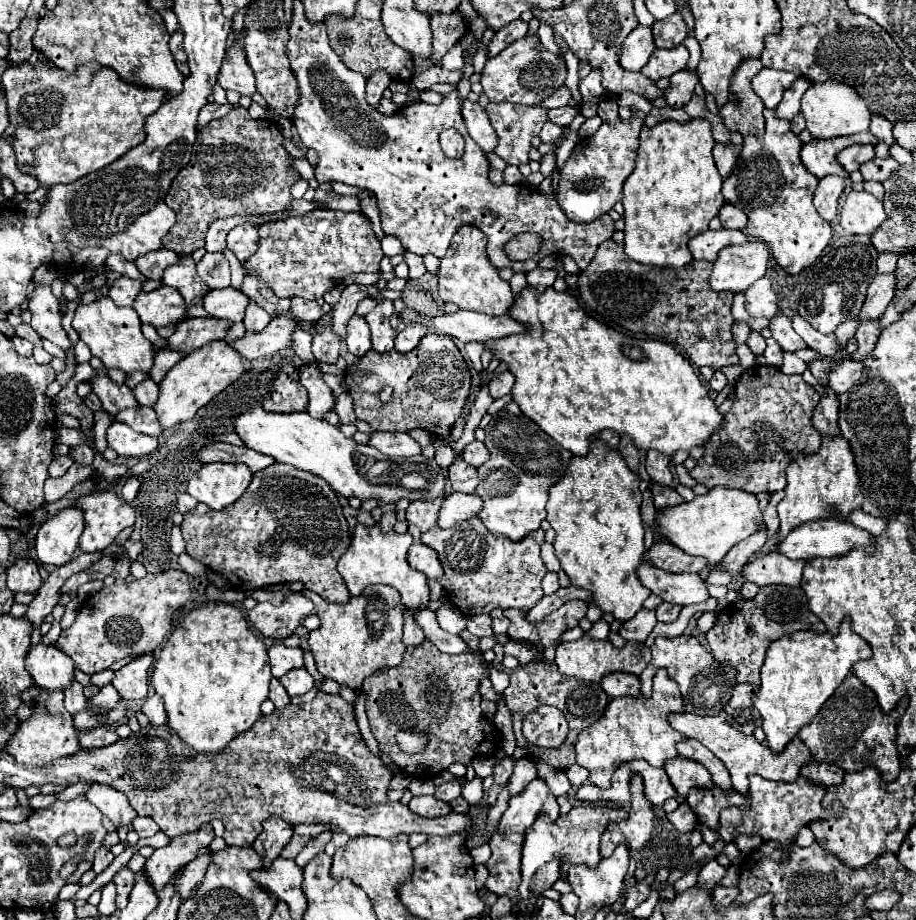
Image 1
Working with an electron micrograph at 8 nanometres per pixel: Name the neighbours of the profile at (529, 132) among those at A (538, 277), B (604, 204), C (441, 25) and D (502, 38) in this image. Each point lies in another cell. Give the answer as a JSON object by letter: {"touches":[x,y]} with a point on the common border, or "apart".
{"A":"apart","B":"apart","C":"apart","D":"apart"}

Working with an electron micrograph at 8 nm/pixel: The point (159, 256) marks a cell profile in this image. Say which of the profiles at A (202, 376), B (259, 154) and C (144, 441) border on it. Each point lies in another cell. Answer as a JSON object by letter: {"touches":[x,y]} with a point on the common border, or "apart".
{"A":"apart","B":{"touches":[171,250]},"C":"apart"}

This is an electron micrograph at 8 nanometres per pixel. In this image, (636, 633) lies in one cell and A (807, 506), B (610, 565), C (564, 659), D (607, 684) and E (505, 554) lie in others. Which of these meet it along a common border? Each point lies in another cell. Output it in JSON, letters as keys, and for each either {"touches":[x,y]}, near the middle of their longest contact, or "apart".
{"A":"apart","B":{"touches":[633,615]},"C":{"touches":[636,640]},"D":"apart","E":"apart"}

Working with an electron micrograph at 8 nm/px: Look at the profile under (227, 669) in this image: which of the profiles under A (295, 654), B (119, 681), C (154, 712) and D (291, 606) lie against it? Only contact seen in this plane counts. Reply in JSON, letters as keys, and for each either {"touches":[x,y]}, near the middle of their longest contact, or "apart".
{"A":{"touches":[267,664]},"B":{"touches":[150,670]},"C":{"touches":[164,707]},"D":{"touches":[252,626]}}

